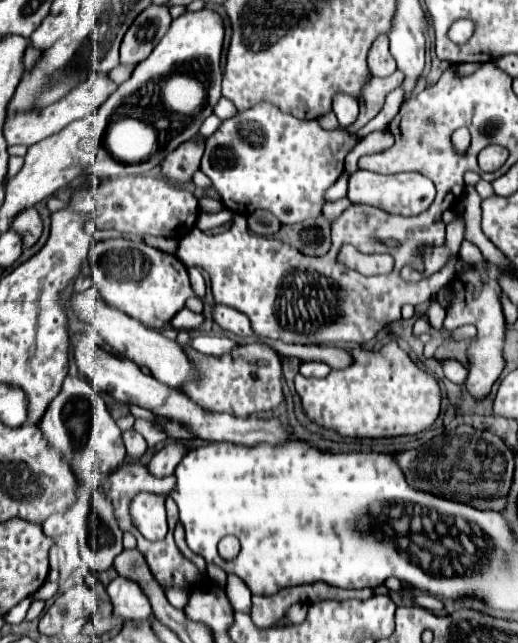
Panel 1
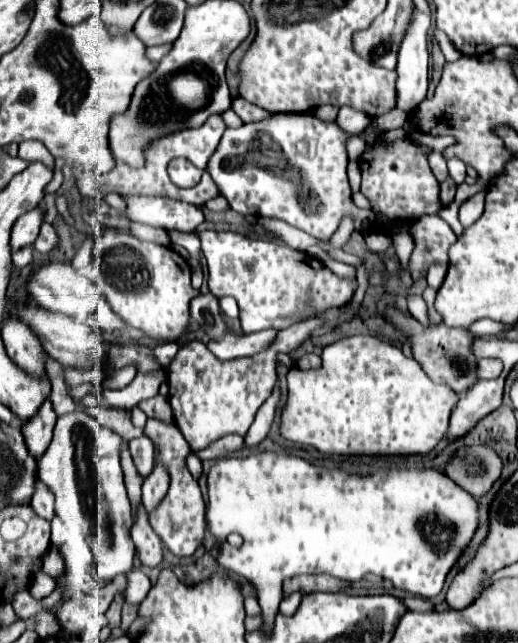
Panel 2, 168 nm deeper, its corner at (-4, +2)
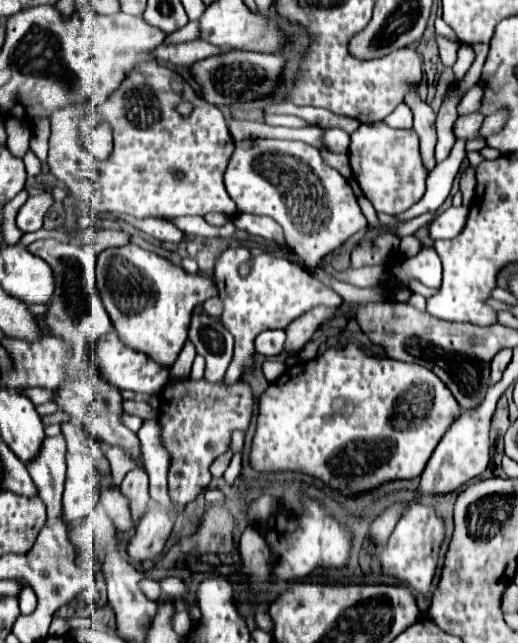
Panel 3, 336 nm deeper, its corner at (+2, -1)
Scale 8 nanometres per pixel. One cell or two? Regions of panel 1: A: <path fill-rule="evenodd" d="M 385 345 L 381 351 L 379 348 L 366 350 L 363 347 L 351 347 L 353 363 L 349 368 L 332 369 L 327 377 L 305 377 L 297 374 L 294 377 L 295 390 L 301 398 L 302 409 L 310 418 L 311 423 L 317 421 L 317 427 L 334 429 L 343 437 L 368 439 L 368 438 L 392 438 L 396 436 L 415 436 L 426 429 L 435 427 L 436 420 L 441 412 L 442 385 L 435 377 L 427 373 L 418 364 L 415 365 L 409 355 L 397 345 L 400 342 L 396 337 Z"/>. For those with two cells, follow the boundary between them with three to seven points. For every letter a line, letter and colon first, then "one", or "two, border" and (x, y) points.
A: one

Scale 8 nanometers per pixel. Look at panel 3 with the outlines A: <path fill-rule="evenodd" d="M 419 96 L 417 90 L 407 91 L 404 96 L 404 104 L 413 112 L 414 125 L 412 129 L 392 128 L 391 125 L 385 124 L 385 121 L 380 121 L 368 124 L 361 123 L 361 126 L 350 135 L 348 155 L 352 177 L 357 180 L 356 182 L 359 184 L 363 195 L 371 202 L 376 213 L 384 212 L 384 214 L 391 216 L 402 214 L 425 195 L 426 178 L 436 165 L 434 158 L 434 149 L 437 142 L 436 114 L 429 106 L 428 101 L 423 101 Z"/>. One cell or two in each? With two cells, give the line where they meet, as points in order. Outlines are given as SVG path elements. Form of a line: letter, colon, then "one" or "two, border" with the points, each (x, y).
A: two, border (411, 129), (416, 132), (419, 138), (420, 154), (425, 167), (429, 171)

